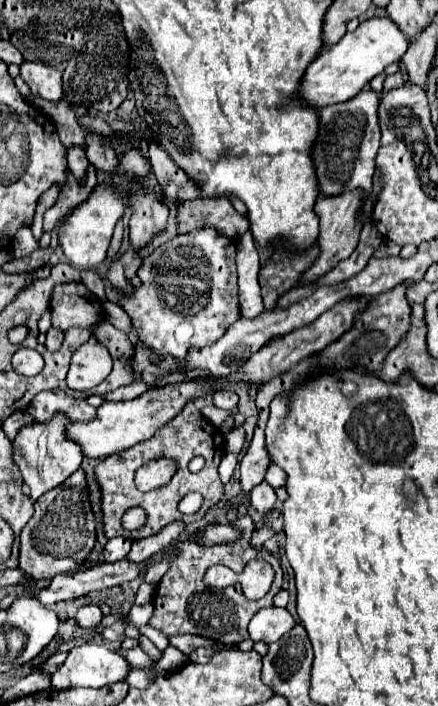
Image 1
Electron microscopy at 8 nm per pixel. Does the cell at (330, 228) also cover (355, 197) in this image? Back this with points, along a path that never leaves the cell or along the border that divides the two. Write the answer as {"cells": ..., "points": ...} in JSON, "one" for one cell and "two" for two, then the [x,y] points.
{"cells":"one","points":[[348,215]]}

